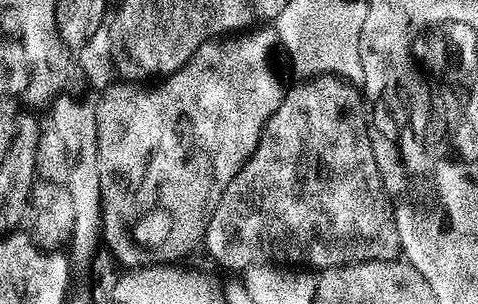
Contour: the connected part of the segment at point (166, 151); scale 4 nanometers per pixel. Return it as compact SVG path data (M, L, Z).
M257 26L252 30L242 31L232 38L214 38L205 40L195 50L189 61L177 72L168 73L160 82L152 86L138 86L133 82L113 82L100 93L101 101L96 101L97 110L97 142L99 144L99 190L101 191L101 231L103 244L113 251L113 256L126 269L139 268L150 264L181 262L181 259L200 245L205 239L205 227L223 194L227 190L227 182L239 174L243 162L251 158L255 146L261 137L266 122L275 114L283 95L283 87L277 81L273 68L269 65L269 51L278 47L276 31L269 26Z

